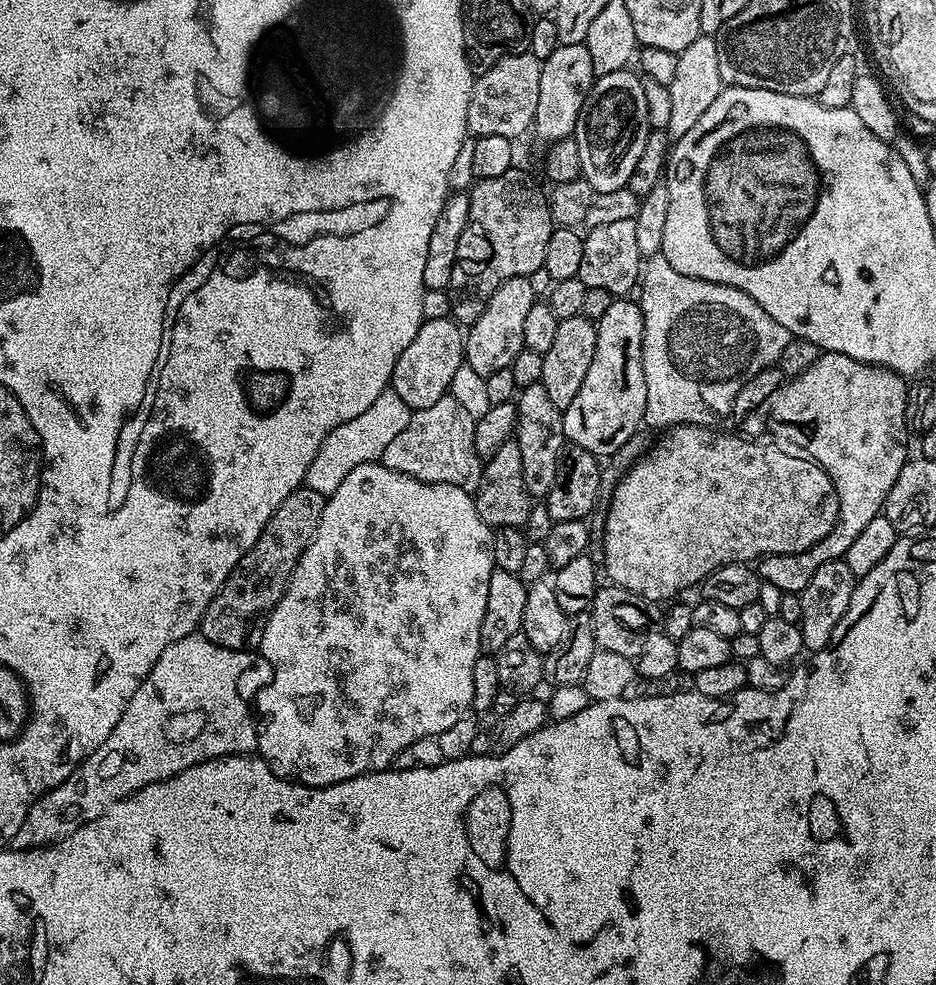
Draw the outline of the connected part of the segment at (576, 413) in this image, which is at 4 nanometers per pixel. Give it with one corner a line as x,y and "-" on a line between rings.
614,298
610,302
610,306
606,309
606,314
602,314
600,320
595,321
596,325
596,345
594,346
594,358
590,361
590,370
586,370
586,379
582,382
582,390
578,390
574,402
570,402
570,406
563,409
564,418
564,434
568,444
577,444
582,446
582,450
592,453
597,458
609,458
614,455
620,446
632,435
641,431
644,424
644,411
646,410
646,374
642,370
642,334
644,333
644,319
642,318
642,310
639,303
632,298

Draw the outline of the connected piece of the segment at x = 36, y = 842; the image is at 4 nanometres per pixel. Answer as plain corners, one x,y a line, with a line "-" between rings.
199,634
178,638
178,642
166,646
166,650
162,650
162,658
154,662
142,686
134,690
134,698
130,698
110,738
106,738
106,742
102,742
102,746
98,746
94,754
87,756
72,771
70,778
66,778
66,782
50,789
45,796
39,796
33,802
22,826
18,826
18,834
14,834
11,847
43,848
45,844
54,844
63,836
78,830
86,822
98,818
114,802
133,796
138,790
154,782
177,776
190,766
198,766
220,756
255,753
258,724
249,701
247,704
240,693
240,679
243,678
244,671
251,666
252,658
252,652
223,648

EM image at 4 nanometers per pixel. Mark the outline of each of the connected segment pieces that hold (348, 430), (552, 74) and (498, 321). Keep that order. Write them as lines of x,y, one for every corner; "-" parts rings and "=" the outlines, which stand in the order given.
389,386
382,394
378,394
378,398
374,398
373,404
363,414
358,414
358,418
350,418
350,422
342,422
342,426
330,430
330,434
326,434
314,462
310,462
310,470
306,470
304,484
310,490
318,490
318,494
322,494
325,498
332,496
334,490
338,490
338,486
342,486
342,478
346,478
346,474
350,474
350,470
354,470
354,466
371,464
383,457
386,446
390,446
390,442
394,442
394,438
398,438
398,434
402,434
402,430
406,430
406,422
410,422
412,414
413,409
408,408
406,402
402,402
402,398
398,398
398,394
=
557,43
556,49
543,60
540,69
542,78
538,82
538,110
536,111
534,133
536,132
537,138
544,140
543,142
569,139
575,133
578,114
590,94
593,80
596,79
594,62
590,62
590,50
585,44
=
519,276
502,282
502,286
494,290
490,302
486,302
486,310
482,310
464,337
464,358
470,370
485,377
494,374
494,370
512,367
514,358
518,358
520,351
525,348
522,329
526,314
530,306
538,303
536,288
532,283
529,277

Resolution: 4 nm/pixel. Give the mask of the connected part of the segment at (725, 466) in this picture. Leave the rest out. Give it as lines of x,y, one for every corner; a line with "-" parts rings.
679,424
677,428
667,429
660,441
656,440
651,448
623,477
613,492
612,501
605,518
604,550
605,560
603,571
608,571
608,576
617,588
625,588
627,592
638,594
642,598
653,602
668,602
679,592
684,592
691,586
692,580
702,582
710,574
727,564
746,564
759,561
765,556
777,556
778,554
794,554
806,550
817,544
836,524
840,499
836,493
834,482
814,461
807,455
797,454
783,447
771,448
768,444
760,444
759,439
745,438
743,435
731,436
728,432
715,432
717,429
702,424

